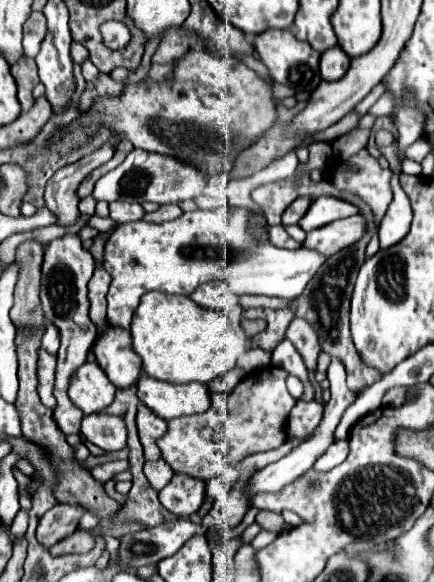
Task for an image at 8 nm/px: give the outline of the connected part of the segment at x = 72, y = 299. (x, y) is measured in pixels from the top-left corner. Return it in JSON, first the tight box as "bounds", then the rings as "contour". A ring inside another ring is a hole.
{"bounds":[41,235,97,433],"contour":[[[63,235],[59,239],[53,239],[51,245],[45,249],[45,261],[43,261],[43,281],[41,281],[41,301],[45,307],[45,319],[51,321],[59,333],[61,333],[61,347],[57,353],[57,373],[55,373],[55,399],[57,405],[53,409],[53,419],[57,427],[65,433],[79,433],[81,429],[81,409],[77,409],[67,395],[71,375],[87,361],[87,351],[93,345],[97,337],[95,325],[89,321],[89,289],[87,283],[93,275],[95,261],[89,251],[81,247],[81,241],[77,235]]]}

